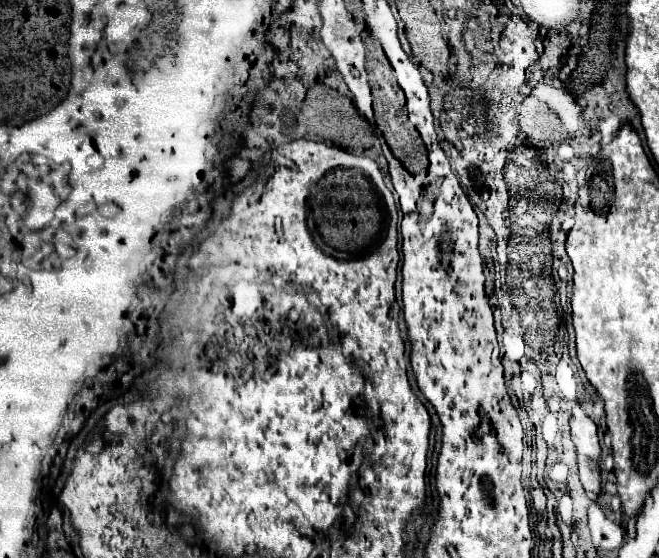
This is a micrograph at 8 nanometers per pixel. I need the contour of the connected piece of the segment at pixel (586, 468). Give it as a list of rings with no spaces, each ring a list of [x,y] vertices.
[[[579,457],[577,459],[577,467],[579,467],[579,479],[585,487],[585,491],[593,497],[599,495],[601,487],[599,487],[599,469],[597,469],[597,463],[593,463],[593,459],[585,459],[585,457]]]

